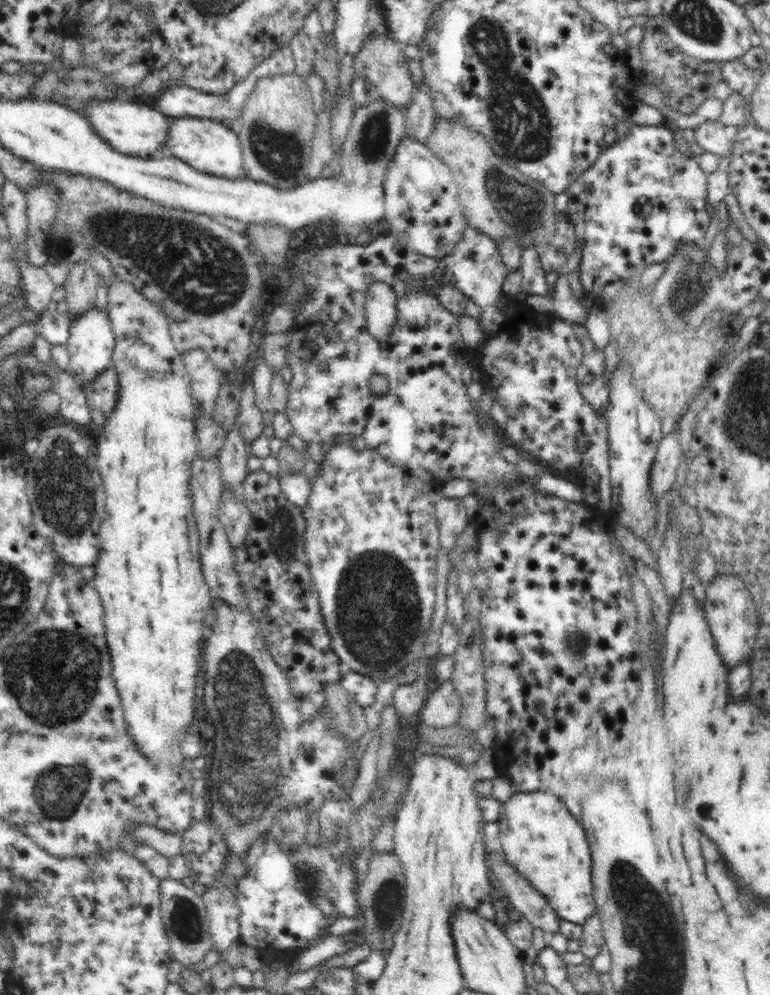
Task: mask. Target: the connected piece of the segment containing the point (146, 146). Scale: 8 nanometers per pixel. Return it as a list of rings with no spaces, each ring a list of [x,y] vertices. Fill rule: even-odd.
[[[143,97],[122,102],[93,100],[87,104],[83,114],[89,120],[95,133],[114,147],[114,150],[122,154],[146,156],[146,154],[166,154],[167,151],[166,144],[171,121],[167,115],[158,110],[147,97]],[[142,100],[146,100],[146,104],[150,104],[152,108],[140,106],[140,104],[144,104]]]

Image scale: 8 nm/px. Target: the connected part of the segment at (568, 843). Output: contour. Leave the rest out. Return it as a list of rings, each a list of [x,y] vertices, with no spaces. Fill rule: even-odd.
[[[548,792],[515,793],[498,821],[500,851],[556,911],[561,920],[583,925],[595,910],[591,883],[592,858],[582,825],[560,799]]]

